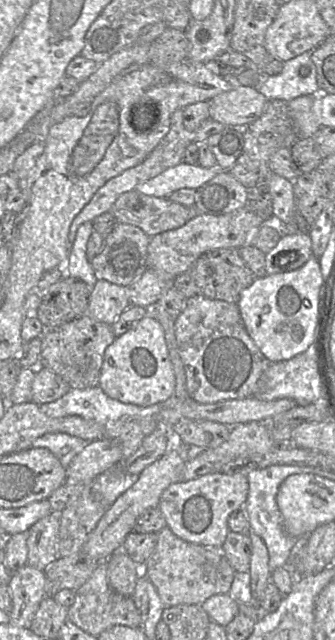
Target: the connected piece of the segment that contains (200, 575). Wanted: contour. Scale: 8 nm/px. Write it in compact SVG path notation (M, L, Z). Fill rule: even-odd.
M168 526L159 531L157 537L156 548L142 566L142 573L154 584L166 607L202 605L213 595L229 593L236 571L219 549L184 541Z

